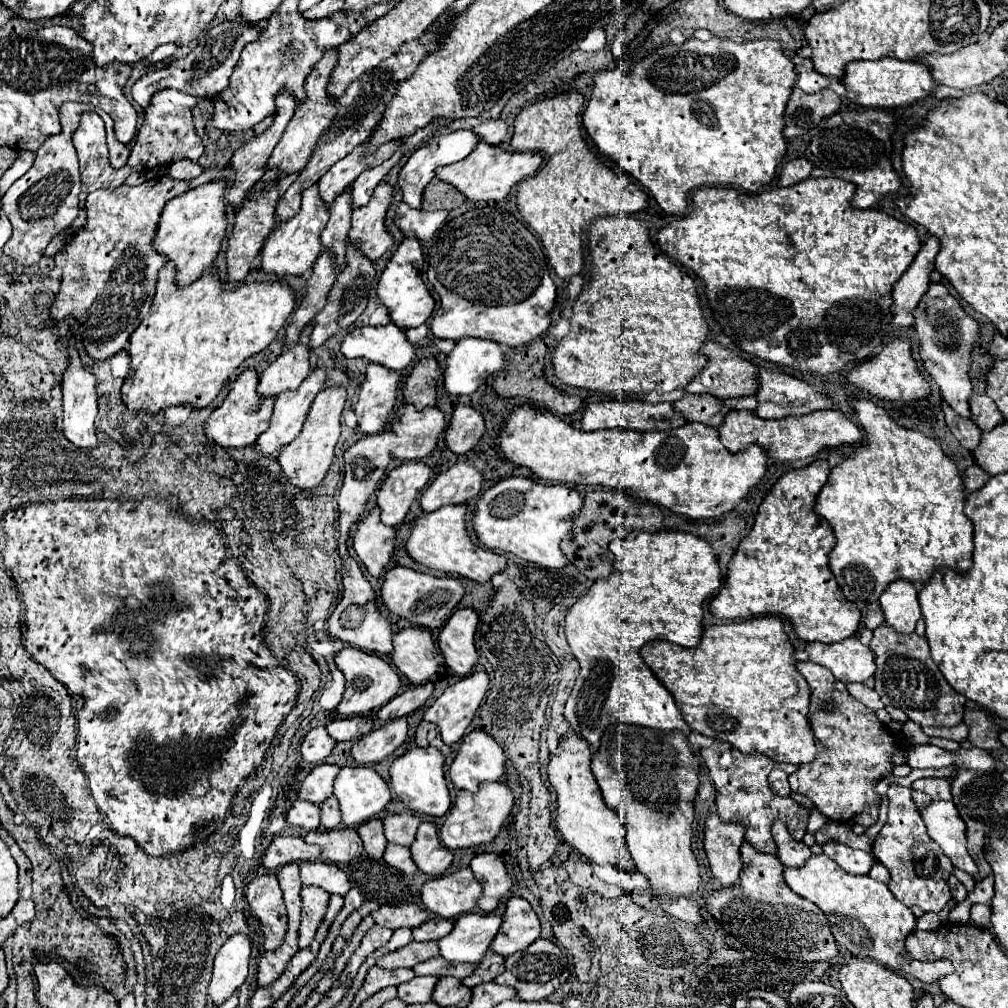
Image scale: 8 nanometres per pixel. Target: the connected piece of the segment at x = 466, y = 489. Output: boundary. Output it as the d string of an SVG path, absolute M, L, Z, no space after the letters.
M457 462L431 482L423 492L419 506L423 512L435 512L445 504L463 504L479 496L481 488L483 476L471 464Z

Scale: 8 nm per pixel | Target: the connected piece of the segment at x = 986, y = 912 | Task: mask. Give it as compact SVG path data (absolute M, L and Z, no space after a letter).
M973 904L971 906L971 924L977 926L977 928L985 928L985 930L991 930L991 906L989 904Z

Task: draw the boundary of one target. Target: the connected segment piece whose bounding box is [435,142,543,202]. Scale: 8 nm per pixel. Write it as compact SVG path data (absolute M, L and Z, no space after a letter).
M479 142L467 158L435 170L435 176L439 180L455 186L465 198L469 198L473 202L499 202L523 178L529 178L531 174L535 174L537 168L541 166L541 162L543 162L543 158L537 152L507 152L507 150L501 150L499 146Z

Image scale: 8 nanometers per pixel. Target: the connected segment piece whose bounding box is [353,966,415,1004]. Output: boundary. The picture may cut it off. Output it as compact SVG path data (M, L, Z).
M373 966L373 968L367 972L365 982L363 982L361 990L355 994L353 1002L359 1004L359 998L361 998L361 1002L363 1002L365 998L369 998L371 994L375 994L377 990L383 990L383 988L387 988L387 986L399 986L401 982L409 982L413 976L415 976L415 972L409 970L409 968L383 970L383 968L379 968L379 966Z

